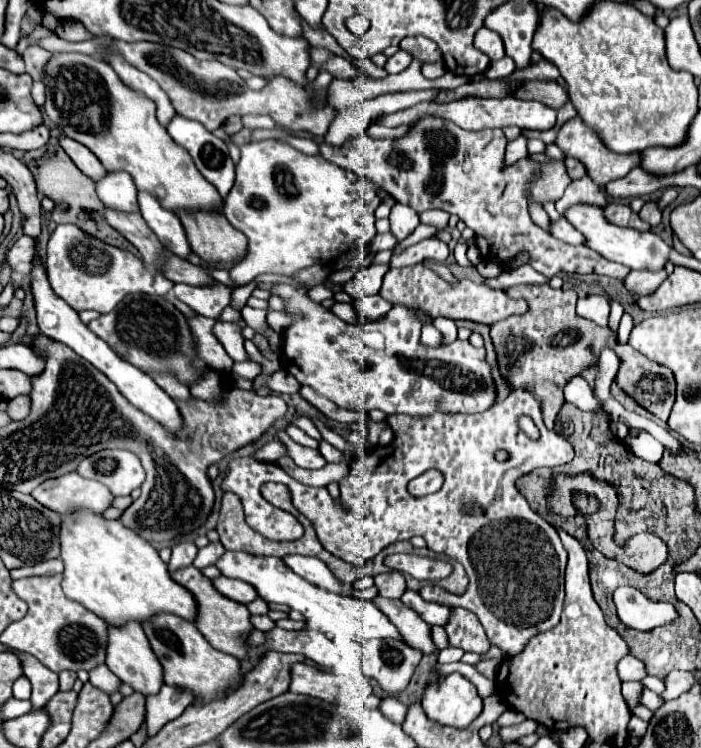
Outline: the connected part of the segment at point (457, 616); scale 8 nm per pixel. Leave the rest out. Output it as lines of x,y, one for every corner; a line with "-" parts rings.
451,607
449,621
443,625
443,629
447,631
449,645
453,647
461,647
473,653
485,653
489,649
489,639
477,615
463,607

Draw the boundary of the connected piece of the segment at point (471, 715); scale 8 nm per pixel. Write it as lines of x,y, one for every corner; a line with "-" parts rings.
451,673
429,683
423,691
421,705
429,719
459,729
467,727
483,711
483,701
475,685
461,673

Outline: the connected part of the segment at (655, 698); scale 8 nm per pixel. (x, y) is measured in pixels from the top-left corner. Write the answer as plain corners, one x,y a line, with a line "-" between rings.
645,689
645,691
643,691
643,695
641,695
641,705
649,707
651,711
657,711
657,709
661,707
661,703
663,703
661,695
657,695
657,693
649,691
649,689

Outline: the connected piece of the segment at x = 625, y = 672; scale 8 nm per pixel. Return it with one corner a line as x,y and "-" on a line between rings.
633,655
623,657
619,661
619,665
617,665
617,671
619,671
621,681
641,681
643,677
647,677
647,671
645,671
643,661
639,661

